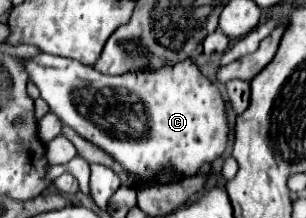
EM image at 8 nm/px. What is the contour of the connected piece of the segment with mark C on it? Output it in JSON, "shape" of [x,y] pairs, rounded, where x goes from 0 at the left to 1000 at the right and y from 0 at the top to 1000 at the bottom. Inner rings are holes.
{"shape":[[[170,248],[111,257],[78,294],[98,367],[131,404],[131,440],[157,468],[163,505],[203,550],[203,569],[229,578],[275,642],[301,651],[379,734],[444,826],[444,872],[471,844],[510,835],[542,789],[575,826],[627,817],[667,752],[699,743],[739,688],[752,578],[732,440],[712,385],[673,358],[627,275],[595,275],[569,303],[536,294],[516,321],[412,330],[392,349],[346,349],[314,330],[301,303]]]}

